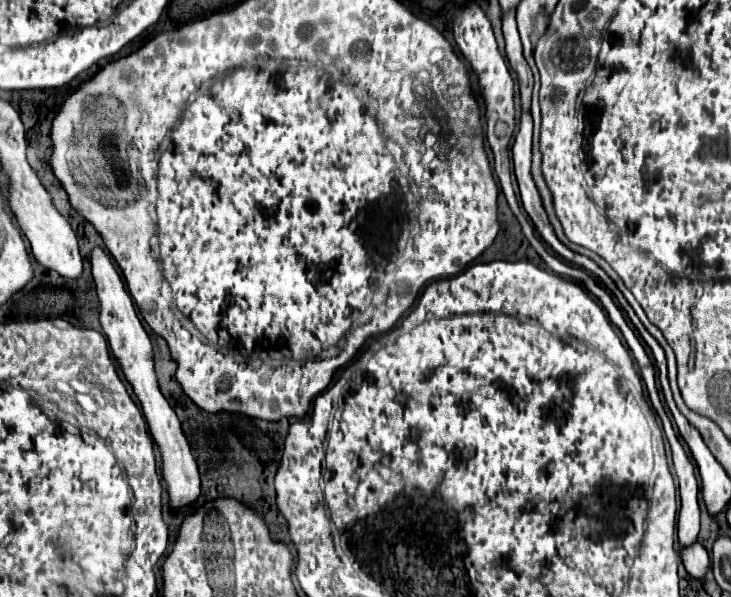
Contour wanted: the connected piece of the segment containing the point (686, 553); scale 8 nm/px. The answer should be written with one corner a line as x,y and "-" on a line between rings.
697,542
697,544
693,544
693,548
683,548
681,554
683,554
683,564
685,564
685,570
689,572
689,576
703,580
709,570
707,550

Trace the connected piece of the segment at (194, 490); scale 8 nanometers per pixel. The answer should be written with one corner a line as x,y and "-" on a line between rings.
101,248
93,250
91,266
93,266
93,278
95,278
99,302
101,302
101,326
103,326
103,332
107,336
107,342
111,346
111,352
113,352
117,364
121,366
127,382
133,386
133,392
141,402
141,410
149,424
151,436
161,450
161,468
163,468
163,478
169,486
171,506
175,506
175,508
191,506
191,504
195,504
195,500
199,496
199,472
197,472
197,464
191,454
189,442
183,436
181,424
179,424
173,408
169,406
169,402
165,400
165,396
159,390
155,366
153,366
151,338
145,332
145,328
141,326
133,300
131,300
129,292
125,290
119,272
115,270
111,258

